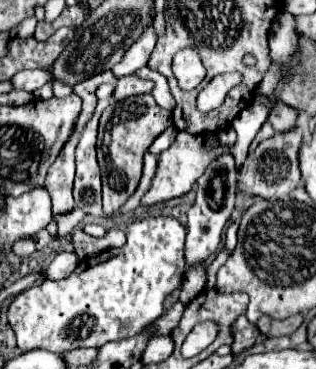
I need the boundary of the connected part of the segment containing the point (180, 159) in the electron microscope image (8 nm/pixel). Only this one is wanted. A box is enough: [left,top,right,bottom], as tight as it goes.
[140,132,230,206]

